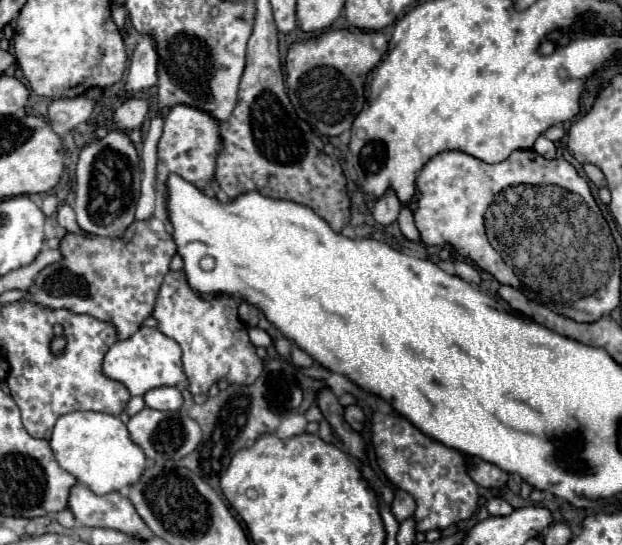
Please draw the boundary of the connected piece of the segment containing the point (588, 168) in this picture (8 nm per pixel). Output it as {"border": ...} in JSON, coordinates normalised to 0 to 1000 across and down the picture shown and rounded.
{"border":[[[937,301],[937,312],[941,312],[944,327],[947,327],[960,345],[973,341],[973,323],[969,323],[969,316],[966,316],[960,305],[953,305],[953,301]]]}

